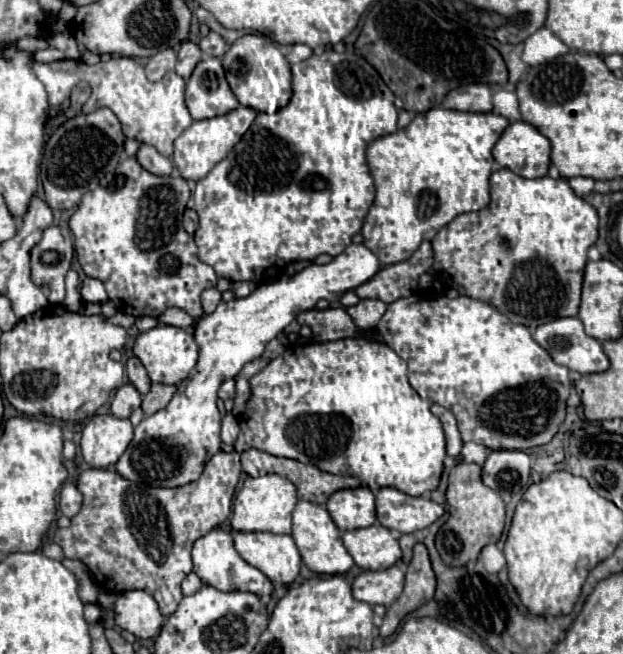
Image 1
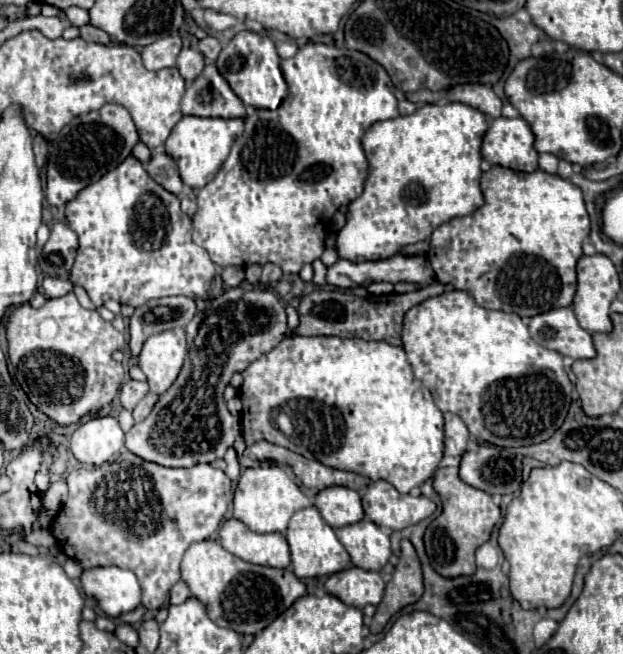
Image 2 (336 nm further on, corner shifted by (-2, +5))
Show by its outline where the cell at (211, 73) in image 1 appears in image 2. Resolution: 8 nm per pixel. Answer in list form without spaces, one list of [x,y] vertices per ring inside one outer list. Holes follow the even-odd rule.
[[[214,64],[204,66],[202,74],[186,88],[182,98],[182,114],[244,118],[246,110],[228,82],[220,76]]]

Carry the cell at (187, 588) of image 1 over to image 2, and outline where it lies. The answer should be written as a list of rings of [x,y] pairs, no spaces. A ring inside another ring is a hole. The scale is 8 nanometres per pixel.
[[[182,580],[172,586],[172,590],[170,590],[170,604],[182,604],[188,598],[190,598],[190,590],[188,590],[188,586]]]

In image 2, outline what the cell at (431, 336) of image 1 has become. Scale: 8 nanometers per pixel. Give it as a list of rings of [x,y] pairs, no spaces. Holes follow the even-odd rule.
[[[452,290],[410,308],[404,316],[402,342],[414,376],[432,392],[436,406],[460,416],[470,434],[484,442],[494,446],[540,444],[562,426],[568,414],[572,382],[562,366],[562,356],[536,344],[518,314],[486,310],[468,292]]]

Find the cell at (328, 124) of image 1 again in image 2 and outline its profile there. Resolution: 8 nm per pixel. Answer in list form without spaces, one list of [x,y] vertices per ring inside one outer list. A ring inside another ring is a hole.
[[[308,42],[304,44],[296,56],[286,58],[280,62],[284,80],[288,82],[288,96],[284,98],[284,102],[280,104],[280,108],[276,112],[272,110],[256,110],[252,106],[246,108],[246,118],[244,118],[244,134],[240,138],[236,138],[226,162],[222,164],[222,170],[218,170],[216,178],[212,182],[208,182],[202,190],[198,190],[198,210],[194,214],[194,242],[198,246],[202,246],[214,264],[226,268],[226,266],[250,266],[250,264],[278,264],[284,274],[298,274],[302,270],[304,264],[312,264],[316,258],[320,258],[320,254],[324,252],[324,232],[322,232],[322,218],[330,220],[334,216],[334,212],[340,206],[346,206],[350,200],[354,200],[356,196],[362,194],[364,188],[364,180],[368,176],[368,160],[364,156],[362,150],[362,134],[378,120],[388,120],[388,118],[396,118],[398,116],[398,102],[394,96],[394,86],[386,74],[386,70],[374,62],[370,56],[362,54],[362,52],[350,52],[346,48],[338,50],[334,46],[326,46],[326,44],[314,44]]]

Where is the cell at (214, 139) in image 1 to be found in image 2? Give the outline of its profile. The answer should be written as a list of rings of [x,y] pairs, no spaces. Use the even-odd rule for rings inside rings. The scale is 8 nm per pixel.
[[[182,116],[182,120],[174,126],[166,140],[166,154],[174,158],[180,178],[186,186],[190,188],[202,188],[206,186],[220,166],[224,164],[232,142],[236,136],[240,136],[244,130],[244,120],[234,118],[234,120],[224,120],[224,118],[200,118],[200,116]]]

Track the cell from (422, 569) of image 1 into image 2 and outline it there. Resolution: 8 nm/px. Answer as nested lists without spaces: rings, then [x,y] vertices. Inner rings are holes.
[[[402,540],[402,554],[400,562],[394,568],[392,580],[386,584],[386,592],[382,602],[376,608],[376,614],[370,624],[370,632],[378,634],[386,622],[404,606],[414,604],[422,596],[422,568],[414,546],[410,540]]]

